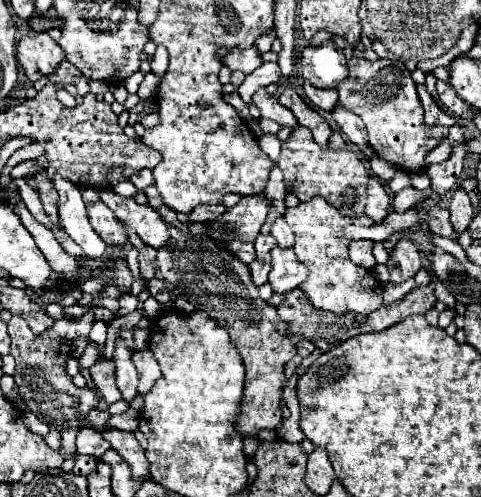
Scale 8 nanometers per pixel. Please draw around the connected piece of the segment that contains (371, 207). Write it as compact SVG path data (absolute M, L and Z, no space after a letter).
M372 177L368 181L368 193L366 193L366 209L364 209L364 213L370 219L376 219L376 221L382 221L390 213L390 197L386 193L386 187L376 177Z

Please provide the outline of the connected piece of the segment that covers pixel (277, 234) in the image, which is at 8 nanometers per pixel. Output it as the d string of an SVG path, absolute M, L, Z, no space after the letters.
M278 217L272 227L270 227L270 235L276 239L278 247L292 247L294 245L294 235L292 229L288 227L288 223L284 223L284 217Z

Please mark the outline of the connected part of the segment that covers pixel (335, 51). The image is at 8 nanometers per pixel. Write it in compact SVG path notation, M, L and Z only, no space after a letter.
M332 43L320 47L306 47L302 51L302 77L320 89L334 89L348 77L344 53Z

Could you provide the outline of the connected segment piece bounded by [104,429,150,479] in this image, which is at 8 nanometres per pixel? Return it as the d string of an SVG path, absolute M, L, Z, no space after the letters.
M112 429L112 431L106 431L104 433L104 439L110 441L112 443L112 449L118 451L118 455L132 467L132 477L136 477L136 479L138 477L148 479L148 475L150 475L148 459L144 455L144 449L136 441L134 433Z

